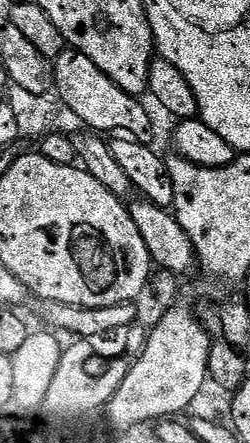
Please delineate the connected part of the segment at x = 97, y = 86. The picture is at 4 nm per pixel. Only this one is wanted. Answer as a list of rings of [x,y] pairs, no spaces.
[[[67,50],[61,52],[53,61],[54,92],[57,99],[66,103],[66,108],[78,120],[83,120],[87,129],[98,134],[125,134],[136,141],[146,142],[151,139],[147,111],[141,106],[139,97],[129,96],[88,54]]]

